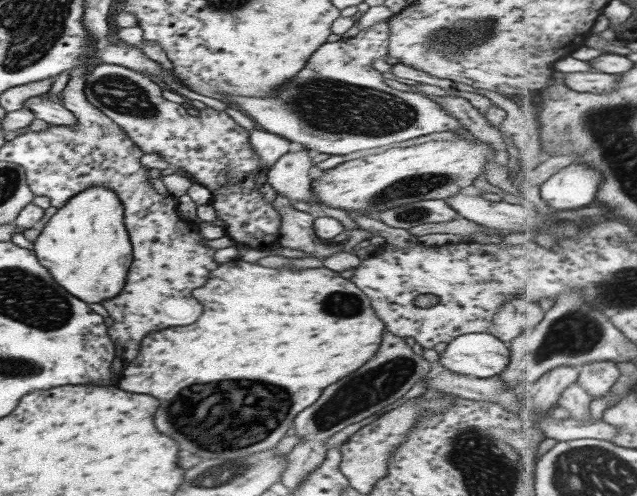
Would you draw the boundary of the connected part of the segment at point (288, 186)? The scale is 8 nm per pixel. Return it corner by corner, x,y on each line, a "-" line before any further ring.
302,148
296,152
286,152
281,155
267,170
266,183
282,197
287,197
291,202
305,202
308,205
317,205
326,217
330,207
316,201
311,190
310,162
312,154

